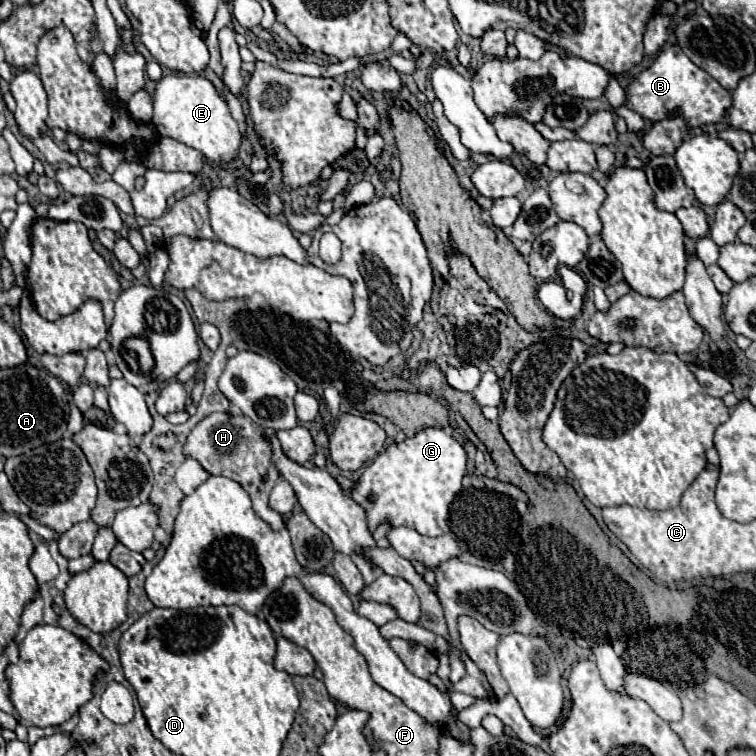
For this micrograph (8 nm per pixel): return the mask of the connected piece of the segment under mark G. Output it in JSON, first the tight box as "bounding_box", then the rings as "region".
{"bounding_box":[347,428,467,536],"region":[[[425,428],[413,438],[389,444],[373,462],[365,466],[347,496],[365,510],[371,532],[375,532],[381,522],[389,522],[393,528],[407,526],[425,536],[441,536],[449,532],[449,506],[457,492],[461,492],[461,480],[465,474],[467,454],[463,446],[443,428]]]}

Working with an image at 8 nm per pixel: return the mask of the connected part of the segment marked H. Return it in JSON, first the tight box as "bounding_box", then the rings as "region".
{"bounding_box":[185,412,285,532],"region":[[[223,412],[207,416],[189,434],[189,438],[185,442],[185,454],[199,460],[209,474],[225,476],[225,478],[239,482],[245,488],[245,492],[251,496],[255,514],[261,520],[265,520],[275,532],[285,526],[283,516],[273,512],[267,504],[269,492],[271,492],[273,484],[277,484],[277,480],[279,480],[277,468],[273,468],[273,464],[271,464],[269,442],[265,440],[265,436],[261,436],[261,430],[249,418],[231,416],[231,414],[223,414]]]}

